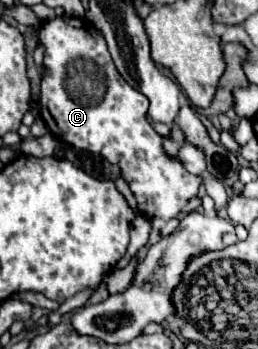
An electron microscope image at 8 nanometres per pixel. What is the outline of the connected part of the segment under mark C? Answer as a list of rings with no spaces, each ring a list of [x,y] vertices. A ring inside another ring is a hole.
[[[54,17],[52,21],[42,23],[40,27],[40,45],[44,45],[44,75],[42,75],[42,91],[40,91],[40,105],[42,105],[42,119],[46,121],[50,133],[70,143],[80,151],[90,151],[102,155],[106,161],[120,165],[122,177],[130,185],[132,193],[138,199],[138,213],[144,217],[160,217],[164,221],[176,217],[182,207],[198,193],[202,179],[198,175],[190,175],[178,159],[172,159],[162,149],[162,137],[154,131],[154,127],[146,121],[148,113],[148,99],[132,89],[122,75],[116,71],[110,51],[106,47],[106,39],[100,31],[86,19],[80,17]]]

